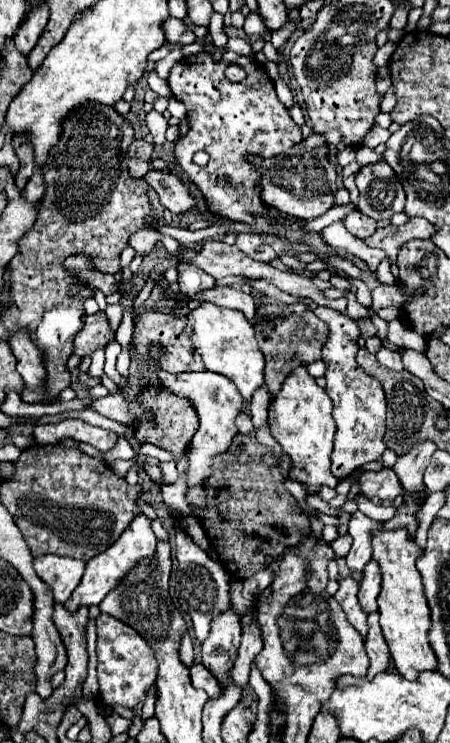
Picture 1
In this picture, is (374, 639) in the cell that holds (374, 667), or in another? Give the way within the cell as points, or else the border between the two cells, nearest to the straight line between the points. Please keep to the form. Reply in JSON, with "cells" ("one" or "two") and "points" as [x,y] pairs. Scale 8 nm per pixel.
{"cells":"one","points":[[379,653]]}

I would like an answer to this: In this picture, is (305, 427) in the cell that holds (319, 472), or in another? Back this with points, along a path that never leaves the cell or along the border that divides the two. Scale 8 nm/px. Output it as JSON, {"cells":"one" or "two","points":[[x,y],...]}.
{"cells":"one","points":[[324,451]]}

